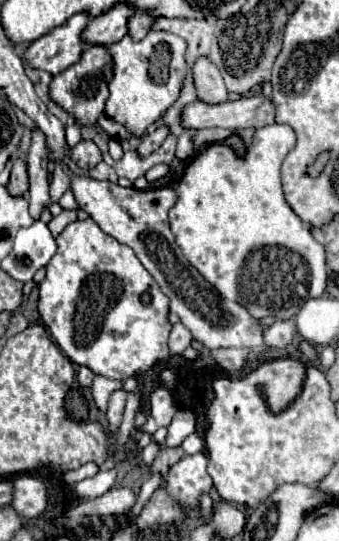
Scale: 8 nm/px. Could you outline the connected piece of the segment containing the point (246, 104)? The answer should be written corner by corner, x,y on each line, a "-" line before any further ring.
263,93
253,97
241,97
239,101
227,101
221,105
209,105
197,101
183,109
181,121
187,129
225,127
225,129
259,129
275,123
275,107
271,97

